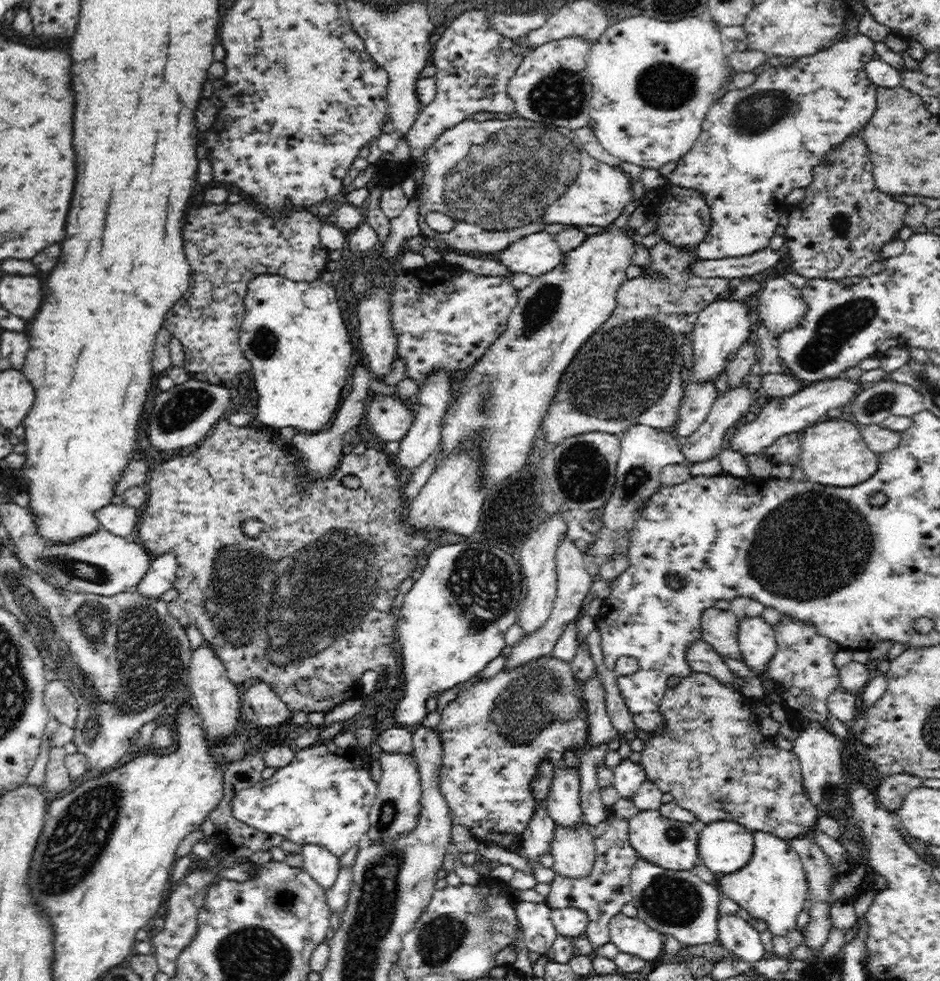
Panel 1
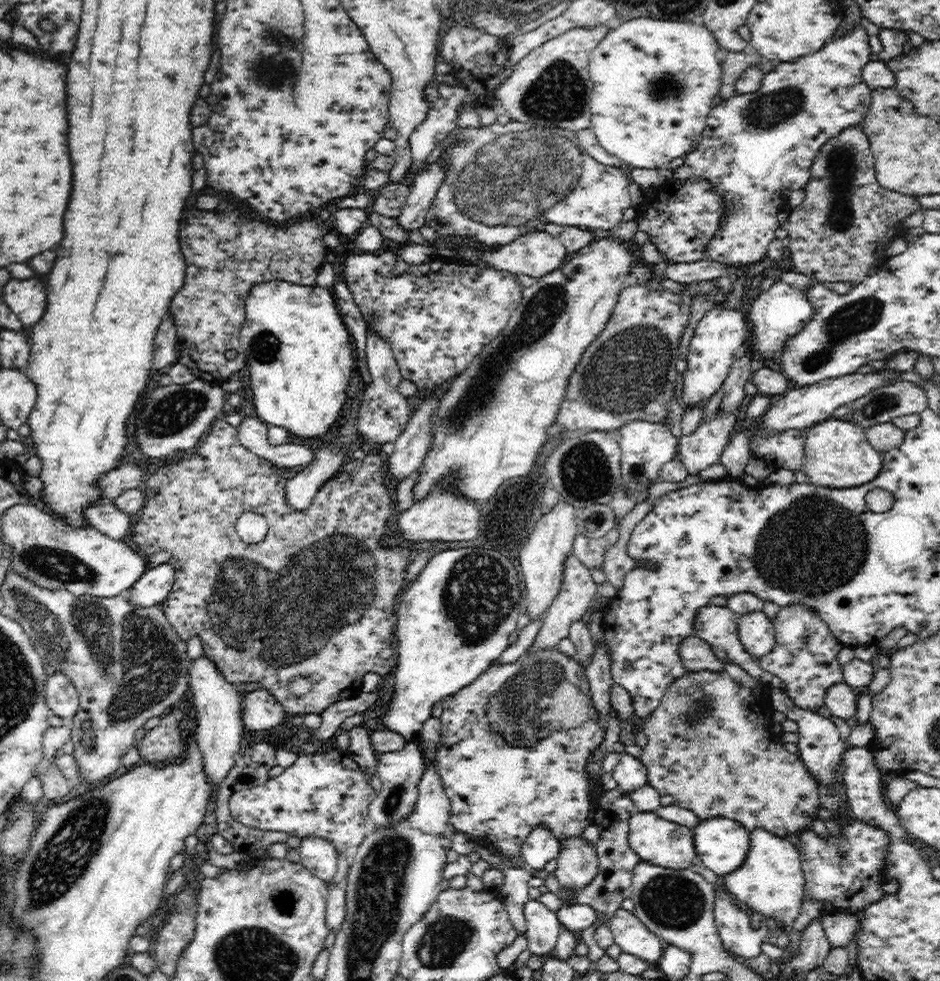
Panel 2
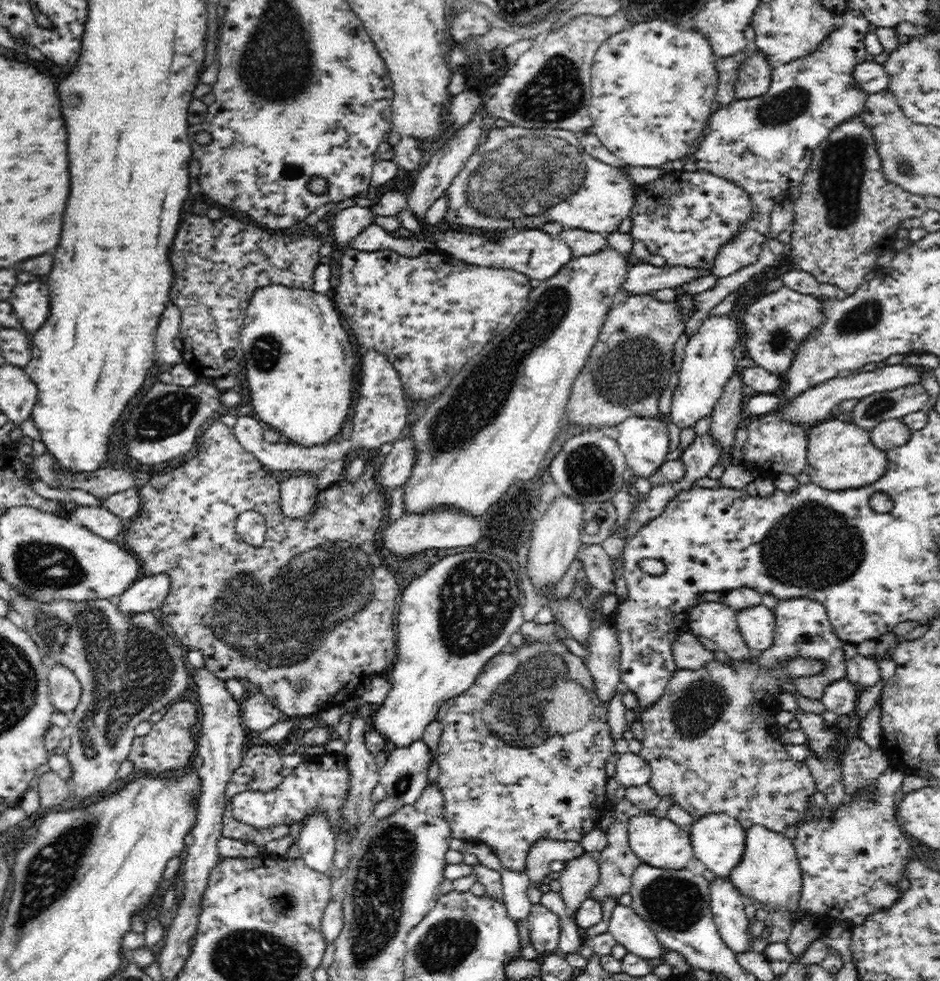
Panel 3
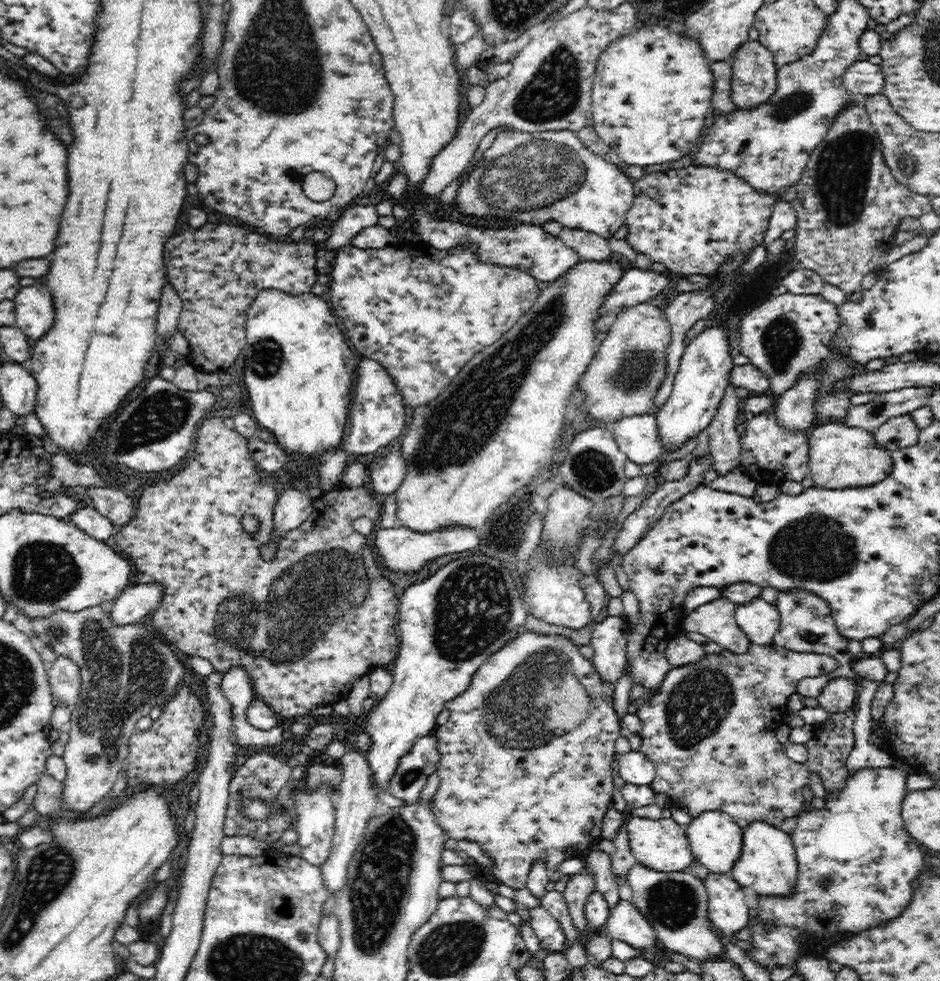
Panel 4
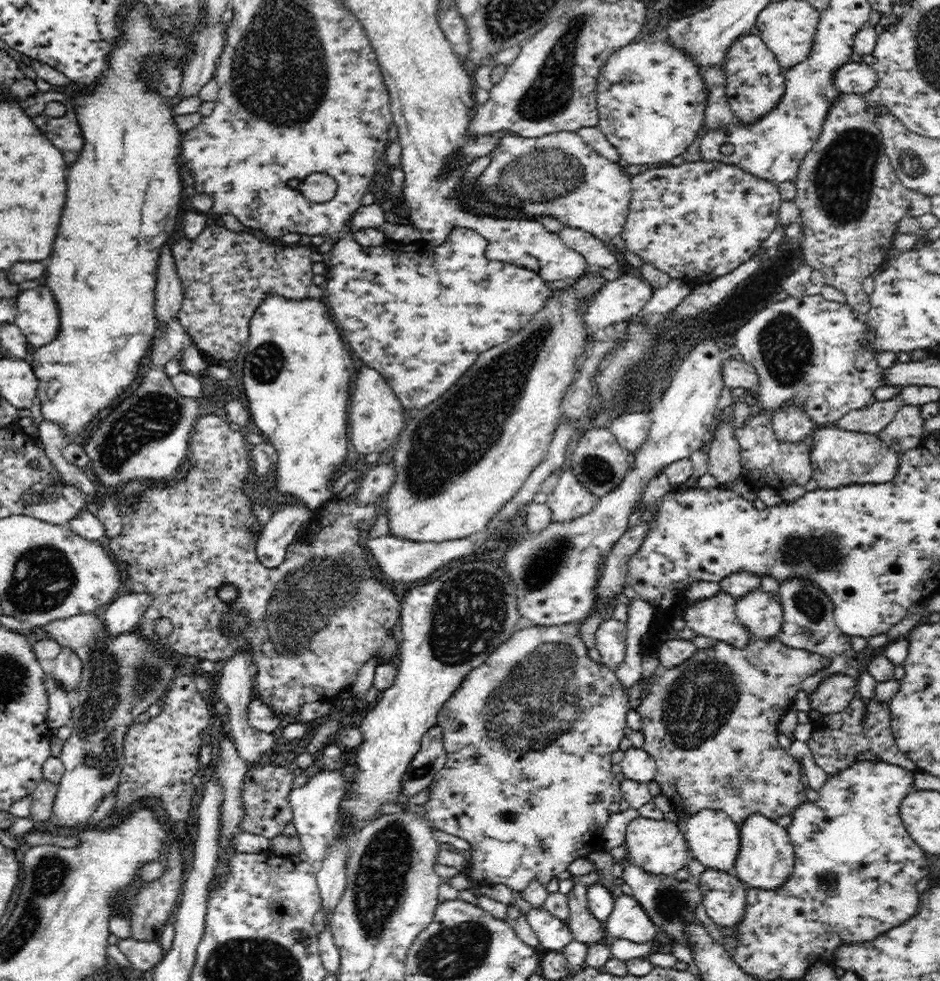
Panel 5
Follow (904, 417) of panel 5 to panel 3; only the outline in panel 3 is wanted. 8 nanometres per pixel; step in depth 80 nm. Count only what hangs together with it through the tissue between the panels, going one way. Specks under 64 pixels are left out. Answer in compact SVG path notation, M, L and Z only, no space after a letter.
M899 418L880 421L874 428L868 431L874 446L883 451L895 449L906 444L910 440L910 434L913 432Z

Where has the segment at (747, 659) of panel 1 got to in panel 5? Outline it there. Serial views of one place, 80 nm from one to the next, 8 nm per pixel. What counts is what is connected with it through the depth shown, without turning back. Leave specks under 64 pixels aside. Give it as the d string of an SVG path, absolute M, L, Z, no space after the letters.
M758 588L737 600L736 616L750 636L766 640L776 636L782 626L782 604Z

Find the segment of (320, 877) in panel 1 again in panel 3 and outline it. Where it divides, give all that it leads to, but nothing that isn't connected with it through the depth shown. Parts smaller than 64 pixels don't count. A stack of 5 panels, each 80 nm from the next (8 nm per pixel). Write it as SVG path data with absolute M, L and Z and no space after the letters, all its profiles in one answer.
M312 814L301 826L298 834L298 846L301 859L312 870L331 876L333 854L335 853L335 835L330 830L326 818L321 814Z

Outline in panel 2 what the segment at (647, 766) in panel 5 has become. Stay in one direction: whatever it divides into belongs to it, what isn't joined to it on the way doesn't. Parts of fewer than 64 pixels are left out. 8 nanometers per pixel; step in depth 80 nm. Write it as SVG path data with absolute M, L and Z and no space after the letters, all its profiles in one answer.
M626 752L620 753L620 760L613 769L613 777L621 790L621 795L647 784L646 765L639 758Z

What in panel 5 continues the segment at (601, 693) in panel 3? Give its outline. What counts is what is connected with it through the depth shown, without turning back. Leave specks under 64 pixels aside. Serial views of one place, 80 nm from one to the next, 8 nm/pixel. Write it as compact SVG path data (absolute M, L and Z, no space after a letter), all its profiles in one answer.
M612 617L603 620L595 632L595 647L602 657L600 664L612 671L625 659L627 630L626 623Z

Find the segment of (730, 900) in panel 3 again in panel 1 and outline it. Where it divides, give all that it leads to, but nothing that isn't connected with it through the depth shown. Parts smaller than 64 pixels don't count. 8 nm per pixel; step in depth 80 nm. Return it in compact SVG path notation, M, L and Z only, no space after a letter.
M743 913L720 915L717 929L724 948L734 953L740 960L758 962L763 959L765 950L760 939L761 927L751 927Z

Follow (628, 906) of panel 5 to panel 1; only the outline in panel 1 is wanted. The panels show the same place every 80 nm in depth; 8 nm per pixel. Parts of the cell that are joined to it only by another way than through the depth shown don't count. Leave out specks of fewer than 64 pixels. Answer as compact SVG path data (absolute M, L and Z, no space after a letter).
M620 912L610 921L609 931L611 944L619 952L645 961L657 959L663 952L664 937L637 917L628 917Z

